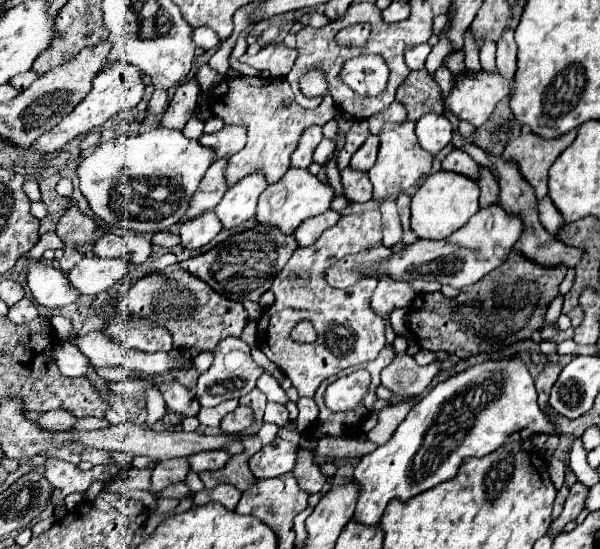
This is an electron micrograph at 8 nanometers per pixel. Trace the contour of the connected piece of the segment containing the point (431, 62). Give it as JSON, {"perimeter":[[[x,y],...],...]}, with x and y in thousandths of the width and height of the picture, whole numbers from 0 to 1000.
{"perimeter":[[[748,40],[733,60],[732,77],[720,86],[718,97],[710,107],[708,124],[718,135],[723,135],[725,129],[738,118],[742,104],[752,95],[752,78],[748,78],[748,71],[745,71],[745,53],[748,53]]]}

